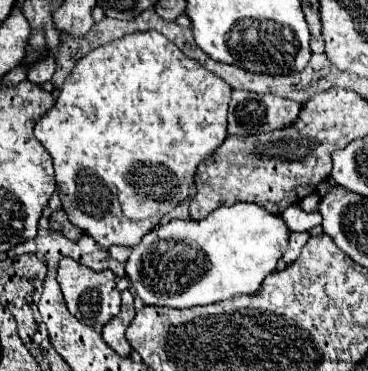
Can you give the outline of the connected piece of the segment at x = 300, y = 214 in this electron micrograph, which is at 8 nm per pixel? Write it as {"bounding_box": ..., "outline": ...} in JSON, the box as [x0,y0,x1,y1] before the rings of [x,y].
{"bounding_box":[282,203,322,231],"outline":[[[292,203],[290,207],[284,209],[282,219],[286,221],[286,225],[290,225],[292,231],[308,231],[310,227],[316,227],[322,223],[322,215],[318,211],[306,213],[300,209],[298,203]]]}

